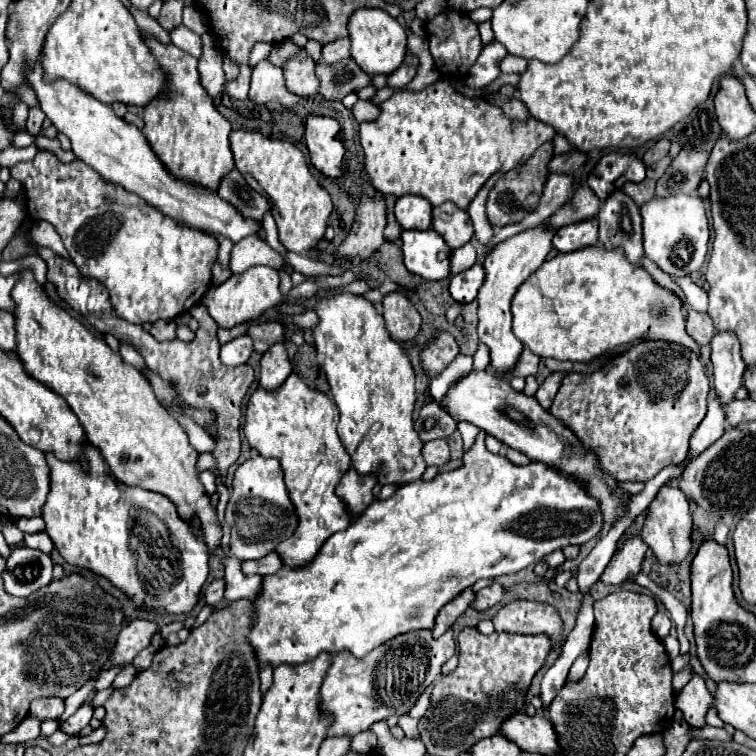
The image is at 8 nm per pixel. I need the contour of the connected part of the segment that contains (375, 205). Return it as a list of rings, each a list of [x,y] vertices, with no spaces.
[[[374,189],[374,195],[366,195],[360,191],[360,205],[356,211],[354,225],[344,239],[344,243],[336,249],[336,253],[344,259],[366,259],[370,257],[384,241],[384,229],[386,229],[386,197],[378,189]]]

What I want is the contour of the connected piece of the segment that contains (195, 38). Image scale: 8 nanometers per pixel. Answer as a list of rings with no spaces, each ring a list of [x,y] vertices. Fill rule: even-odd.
[[[178,25],[170,31],[170,39],[176,47],[184,49],[186,53],[194,55],[194,57],[200,57],[202,53],[202,41],[200,41],[200,35],[196,35],[194,31],[190,31],[186,25]]]

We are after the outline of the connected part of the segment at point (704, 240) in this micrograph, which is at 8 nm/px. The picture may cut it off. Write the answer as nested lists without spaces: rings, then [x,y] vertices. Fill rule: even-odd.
[[[672,195],[652,199],[640,207],[644,227],[644,253],[666,273],[684,277],[698,271],[708,251],[708,219],[700,197]]]

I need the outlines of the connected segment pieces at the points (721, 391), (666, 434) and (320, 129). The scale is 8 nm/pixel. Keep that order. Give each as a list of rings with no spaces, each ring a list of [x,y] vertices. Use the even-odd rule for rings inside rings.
[[[716,333],[710,347],[714,363],[714,389],[722,407],[726,407],[736,399],[734,395],[742,387],[746,367],[740,355],[740,345],[736,343],[736,335]]]
[[[648,341],[630,347],[624,355],[620,355],[620,359],[616,359],[616,363],[612,363],[612,367],[596,371],[596,375],[564,375],[560,391],[556,393],[550,409],[578,435],[584,447],[600,457],[600,465],[604,465],[604,471],[608,469],[618,481],[646,483],[664,467],[678,465],[686,459],[688,439],[708,411],[708,393],[710,381],[700,357],[694,351],[668,341]],[[652,377],[660,377],[660,383],[650,385]]]
[[[308,115],[304,123],[306,123],[304,139],[314,167],[332,179],[340,177],[344,169],[342,167],[344,145],[338,139],[340,125],[336,123],[336,119],[322,115]]]

